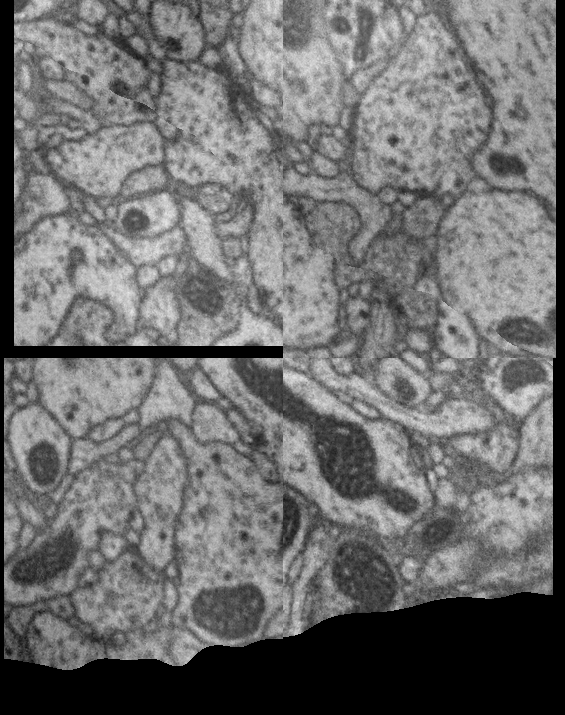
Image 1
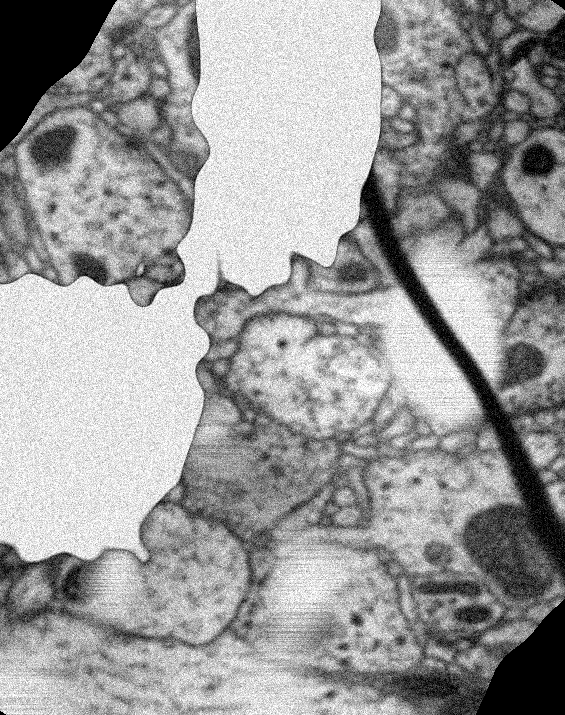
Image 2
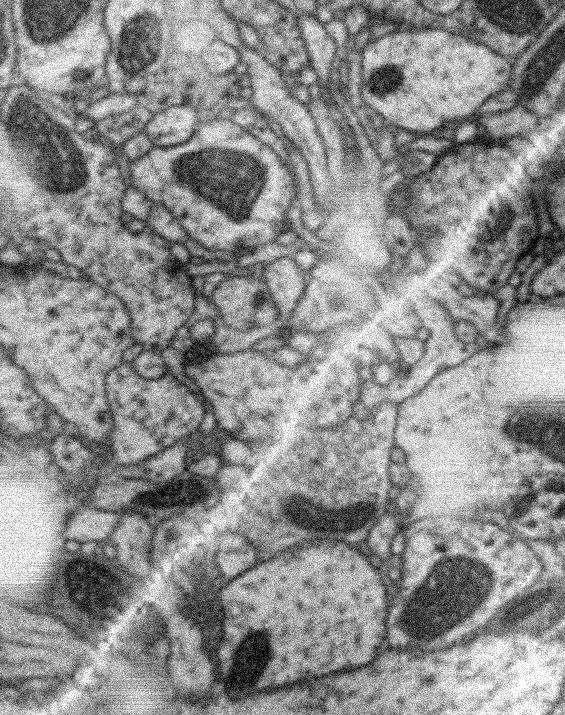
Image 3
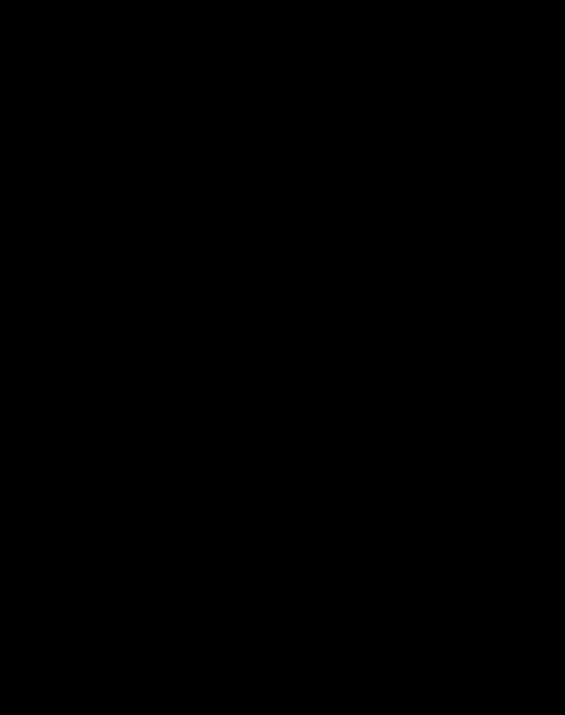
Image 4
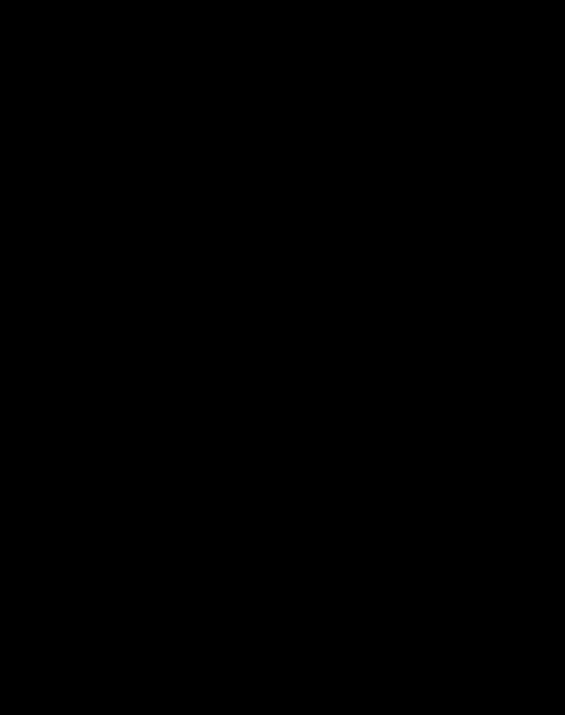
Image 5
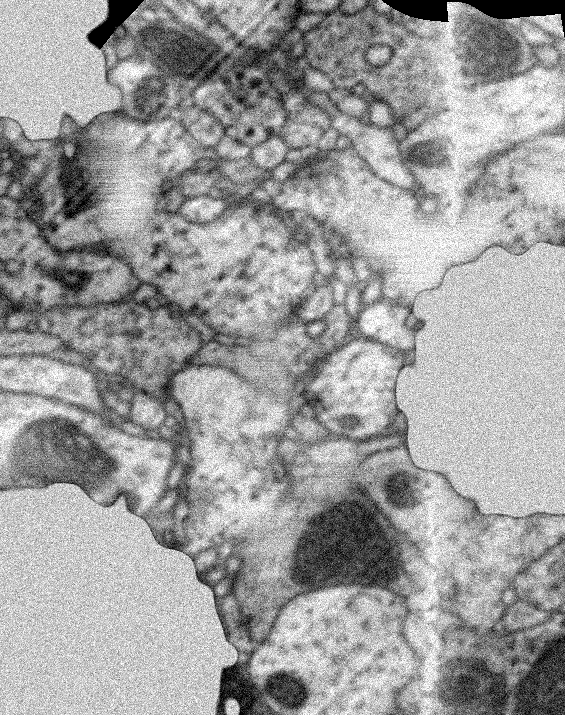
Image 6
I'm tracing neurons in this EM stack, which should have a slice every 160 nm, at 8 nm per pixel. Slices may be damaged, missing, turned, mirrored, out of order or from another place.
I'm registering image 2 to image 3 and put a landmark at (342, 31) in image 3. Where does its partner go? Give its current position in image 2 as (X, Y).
(531, 114)

